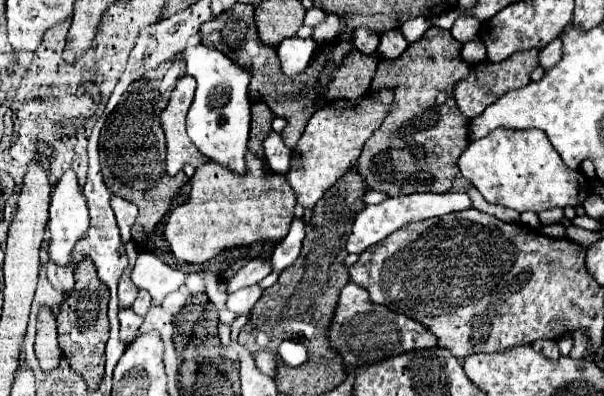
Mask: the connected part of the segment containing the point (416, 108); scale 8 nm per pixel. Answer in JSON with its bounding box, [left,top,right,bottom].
[357,27,469,197]

